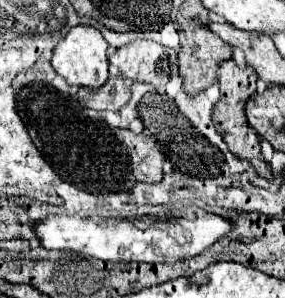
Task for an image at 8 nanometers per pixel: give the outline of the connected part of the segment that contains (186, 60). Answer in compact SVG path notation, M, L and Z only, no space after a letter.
M209 29L183 33L183 47L179 51L179 71L185 87L201 89L201 85L213 85L217 81L217 69L221 61L233 57L233 47L219 39Z

